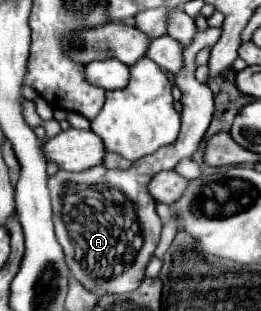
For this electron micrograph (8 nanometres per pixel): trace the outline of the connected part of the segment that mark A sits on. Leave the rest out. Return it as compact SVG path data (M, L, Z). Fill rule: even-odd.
M204 29L198 31L190 45L184 47L184 67L174 73L174 83L182 91L182 129L176 143L168 147L160 147L160 151L134 161L128 169L106 169L106 167L90 167L88 171L58 171L48 179L48 189L54 205L54 227L56 239L64 249L66 263L72 275L94 295L106 293L130 293L138 289L142 283L144 269L160 241L162 221L156 213L156 201L148 193L148 181L162 169L174 169L174 165L190 157L214 113L214 99L208 85L196 81L196 53L210 43L216 43L220 37L220 29Z

